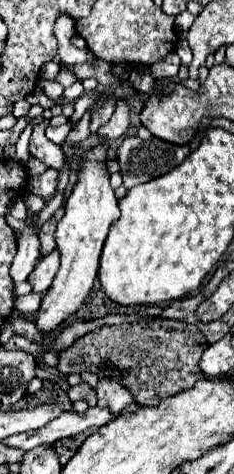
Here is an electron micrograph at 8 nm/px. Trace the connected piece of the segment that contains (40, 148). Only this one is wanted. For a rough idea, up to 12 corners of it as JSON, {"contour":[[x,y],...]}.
{"contour":[[45,123],[33,127],[29,153],[47,167],[61,169],[61,147],[45,137]]}

